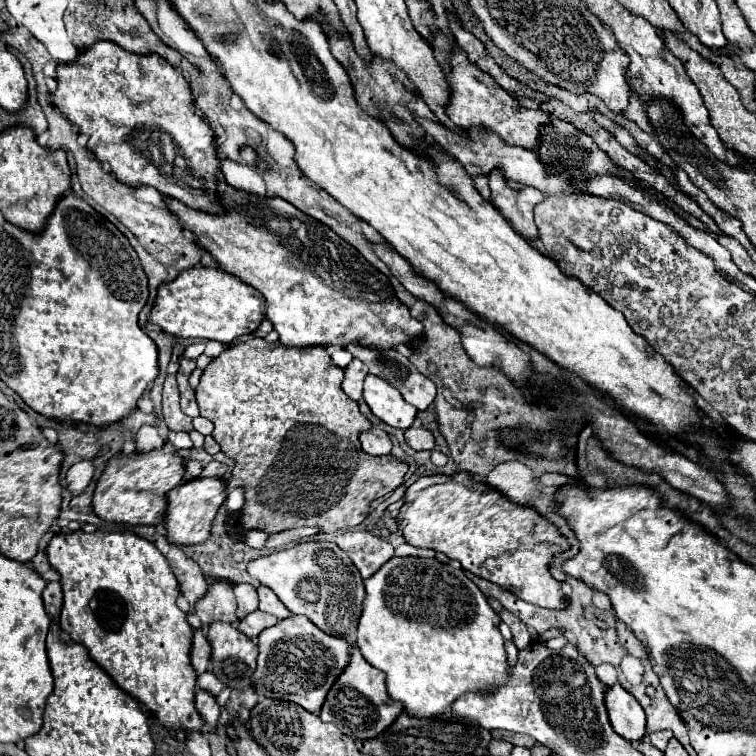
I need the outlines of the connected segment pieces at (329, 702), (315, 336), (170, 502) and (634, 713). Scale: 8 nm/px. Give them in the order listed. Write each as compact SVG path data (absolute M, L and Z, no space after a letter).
M353 648L353 658L349 662L349 668L345 668L345 672L337 678L337 684L333 684L333 688L329 690L329 696L321 708L319 718L323 722L337 724L355 740L371 740L379 736L383 730L387 730L401 712L403 704L399 704L385 692L385 674L373 668L371 664L365 664L361 652Z
M221 182L219 198L225 204L225 214L209 214L201 210L193 210L179 200L165 198L171 212L181 220L181 224L195 232L197 242L219 260L221 268L245 284L259 290L265 298L267 320L279 332L279 342L283 346L307 348L307 346L341 346L361 344L367 348L389 350L399 344L411 344L413 340L423 336L423 324L411 318L409 310L397 300L393 286L385 274L381 274L375 266L363 260L363 256L339 238L331 228L305 216L301 210L293 208L293 204L281 198L259 198L249 196L247 192L235 190L229 184Z
M195 478L181 486L175 486L167 492L167 514L165 514L165 532L171 544L199 544L209 538L211 522L225 502L227 492L221 478Z
M619 684L607 688L605 706L609 708L609 720L613 728L629 742L641 740L645 736L645 712L633 696Z

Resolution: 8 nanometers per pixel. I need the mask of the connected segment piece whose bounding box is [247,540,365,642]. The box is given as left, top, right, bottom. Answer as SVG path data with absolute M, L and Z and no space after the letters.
M329 540L303 542L249 562L247 572L263 586L271 588L291 614L307 616L317 628L331 636L341 636L347 642L355 640L365 588L355 564L341 552L341 548L337 548L337 544Z

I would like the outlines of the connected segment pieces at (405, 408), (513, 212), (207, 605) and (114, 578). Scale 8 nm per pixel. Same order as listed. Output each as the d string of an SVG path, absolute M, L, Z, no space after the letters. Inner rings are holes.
M367 374L365 378L363 400L379 420L393 428L407 430L417 416L417 410L403 400L397 388L373 374Z
M493 172L493 176L489 176L493 206L515 228L517 234L521 234L529 242L535 240L537 226L533 222L533 208L545 200L545 194L537 192L535 188L525 188L521 192L513 192L513 190L505 188L505 182L501 182L499 174L501 172Z
M225 580L213 582L205 596L197 600L195 604L195 614L201 618L201 624L207 626L211 622L237 622L235 616L235 596L233 596L233 586Z
M83 530L53 536L47 556L61 574L65 594L61 628L71 640L83 644L111 680L155 714L167 730L203 732L205 722L195 708L197 672L189 658L193 628L177 606L177 578L171 574L165 556L131 532L87 534ZM99 590L109 590L123 598L123 622L115 628L103 628L89 608L91 598Z

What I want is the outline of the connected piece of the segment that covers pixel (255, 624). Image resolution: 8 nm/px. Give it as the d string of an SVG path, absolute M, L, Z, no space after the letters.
M255 610L255 612L251 612L251 614L247 614L241 622L239 622L239 630L245 634L245 636L249 636L249 638L257 638L265 628L271 628L271 626L275 626L279 620L275 618L275 616L269 616L269 614L265 614L265 612L261 612L261 610Z

